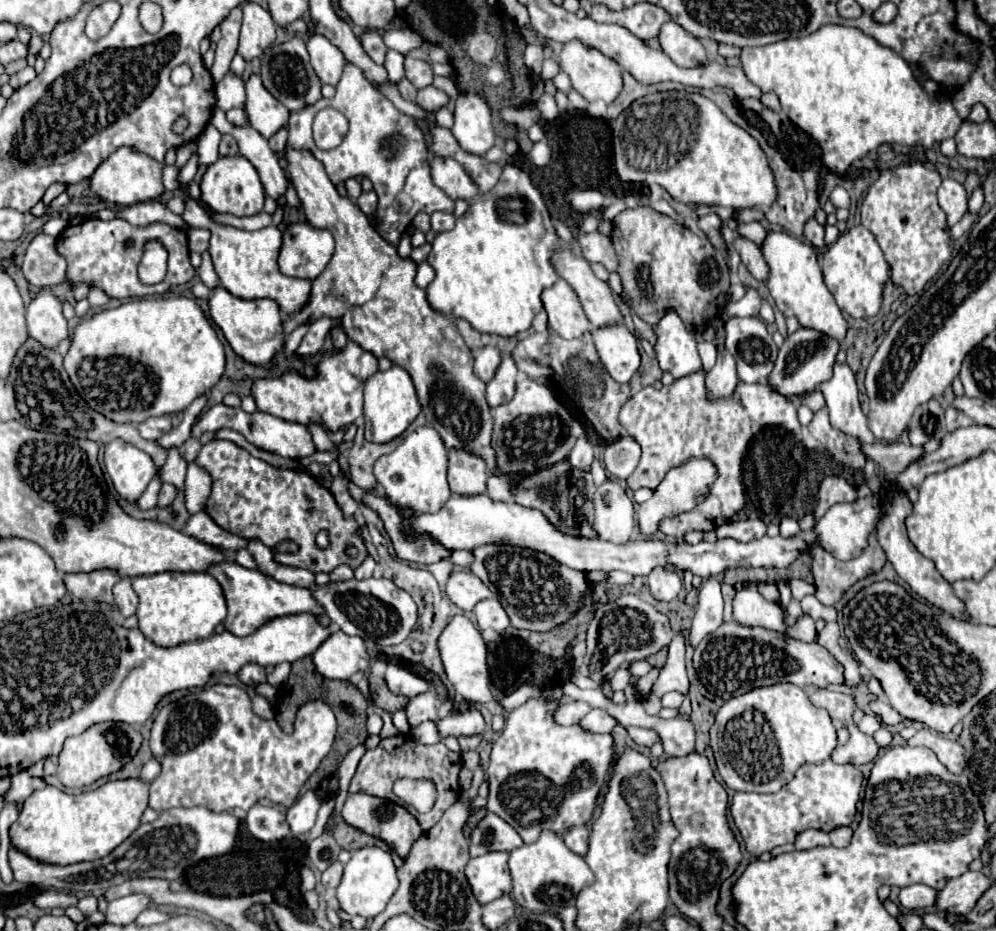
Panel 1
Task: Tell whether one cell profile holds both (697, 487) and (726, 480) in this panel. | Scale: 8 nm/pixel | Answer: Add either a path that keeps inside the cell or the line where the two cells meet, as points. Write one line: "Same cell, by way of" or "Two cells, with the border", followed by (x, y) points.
Two cells, with the border (701, 458), (713, 461), (713, 464), (717, 467), (717, 479), (713, 482), (712, 487), (709, 488), (705, 499), (698, 503), (696, 508), (684, 512)

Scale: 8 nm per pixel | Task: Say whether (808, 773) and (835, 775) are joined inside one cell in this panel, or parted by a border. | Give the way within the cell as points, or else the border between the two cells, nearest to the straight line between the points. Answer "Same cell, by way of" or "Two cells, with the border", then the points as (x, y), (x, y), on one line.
Same cell, by way of (824, 778)

